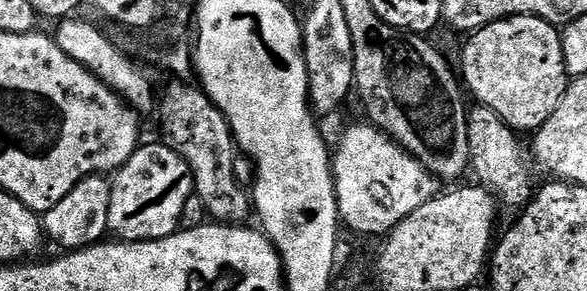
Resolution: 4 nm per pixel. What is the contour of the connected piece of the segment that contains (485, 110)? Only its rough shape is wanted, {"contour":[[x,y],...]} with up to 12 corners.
{"contour":[[468,109],[470,169],[501,206],[523,210],[532,169],[517,130]]}

